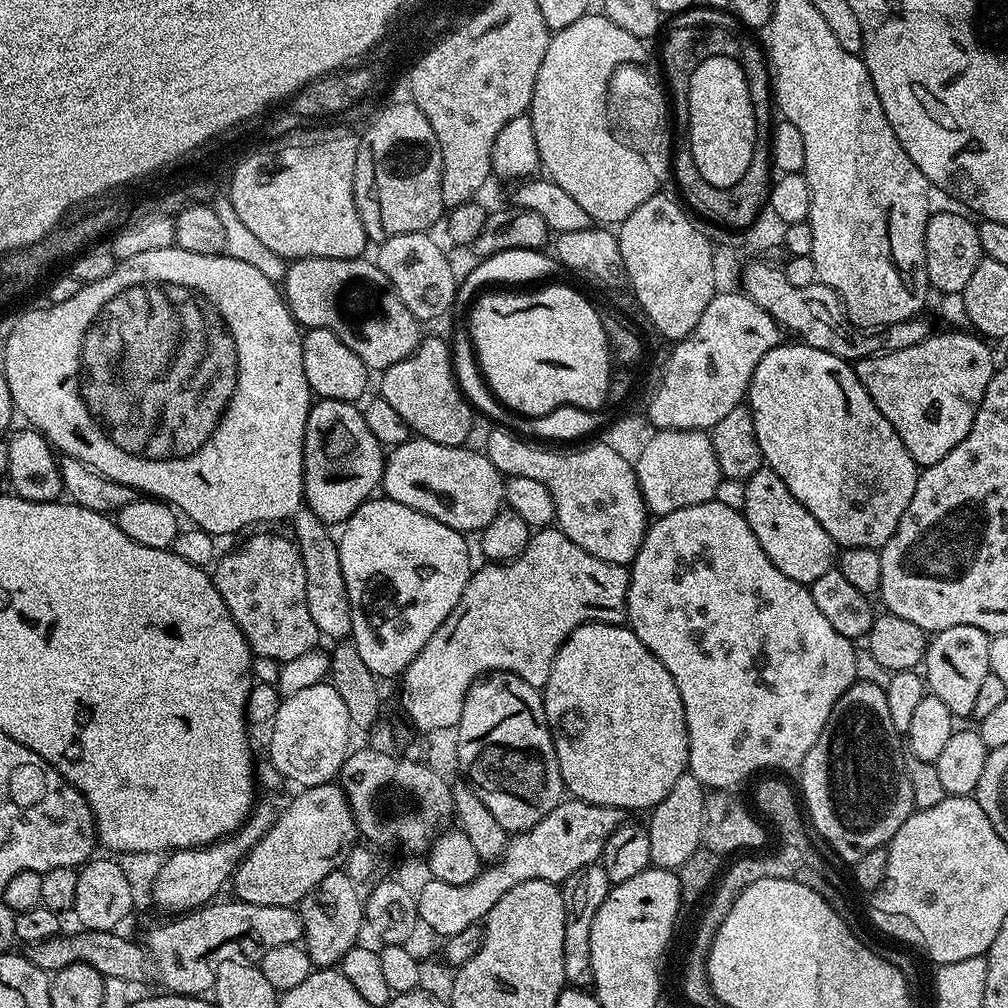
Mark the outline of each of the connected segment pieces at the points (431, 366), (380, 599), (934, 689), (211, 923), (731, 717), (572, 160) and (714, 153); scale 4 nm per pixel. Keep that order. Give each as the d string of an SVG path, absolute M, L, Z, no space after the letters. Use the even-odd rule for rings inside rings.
M425 335L420 345L409 356L402 358L402 362L394 362L394 366L383 369L379 373L380 388L378 394L397 412L402 422L406 422L409 433L415 434L419 439L438 442L442 446L455 448L469 443L468 435L472 432L472 416L474 409L465 399L460 387L453 376L452 354L447 339L440 336Z
M369 498L365 500L362 506L358 506L355 514L349 520L343 521L342 528L344 528L344 533L338 536L342 578L346 578L346 594L348 595L350 614L352 615L352 635L350 640L351 643L355 644L359 657L366 662L366 666L370 668L375 677L399 677L410 666L410 662L414 662L414 658L418 658L422 646L426 646L426 642L430 642L430 634L434 634L434 630L438 630L438 626L442 626L442 622L446 622L450 610L454 610L454 606L458 606L458 598L462 598L462 590L466 590L468 579L472 577L474 563L472 564L471 558L468 557L468 544L464 541L467 540L465 533L456 532L450 526L446 526L442 522L438 522L418 510L414 510L402 502L394 502L387 498L376 499Z
M950 626L929 639L928 651L922 661L922 675L927 691L938 697L952 711L953 717L972 716L979 689L992 666L991 645L989 633L978 630L978 626Z
M229 898L225 904L209 902L202 908L194 908L190 912L168 918L165 924L152 928L148 937L142 940L146 949L151 967L160 975L160 980L165 984L169 993L177 996L199 996L211 993L218 966L222 962L246 962L256 964L270 954L277 946L295 944L303 937L304 927L300 921L299 911L295 907L283 908L282 906L254 906L235 898Z
M715 499L698 502L694 506L682 506L682 510L657 516L649 523L642 546L630 565L626 624L640 639L642 646L646 646L646 650L650 650L650 654L654 654L654 658L670 670L674 686L678 686L688 731L687 771L692 772L694 778L698 778L708 790L732 790L751 772L760 772L763 768L799 769L810 746L818 742L818 734L822 734L834 702L838 702L838 698L842 698L848 687L858 680L855 672L857 645L830 626L830 621L822 615L822 610L818 610L818 602L814 602L811 591L805 585L794 582L794 578L786 578L786 574L782 574L782 570L766 558L766 550L762 550L758 538L754 538L754 530L750 530L743 511Z
M586 14L578 18L578 22L570 22L570 26L566 26L560 32L551 33L546 46L546 58L542 58L542 66L538 66L530 115L534 126L534 138L538 142L540 162L547 179L562 186L562 190L566 190L566 194L570 194L570 198L574 198L574 202L578 202L578 206L582 206L582 210L586 210L588 217L597 225L619 226L626 218L630 218L630 214L634 214L634 210L638 210L638 206L642 206L642 202L657 195L663 189L660 187L663 186L664 179L669 179L670 157L674 151L674 136L670 131L670 100L666 95L661 65L654 59L653 53L652 56L648 53L649 45L634 38L634 34L614 26L610 18L602 14L592 15Z
M711 56L706 58L690 74L688 87L688 146L692 149L697 177L703 183L715 188L736 188L750 166L756 141L756 111L750 98L748 78L744 66L732 56Z

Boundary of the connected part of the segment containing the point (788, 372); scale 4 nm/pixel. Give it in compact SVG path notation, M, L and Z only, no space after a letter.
M782 342L767 352L748 383L746 407L752 412L763 463L818 518L822 530L830 534L833 542L844 548L879 550L894 534L902 514L906 514L921 469L910 458L910 450L902 446L902 438L898 438L894 426L874 406L849 361L809 344L791 343Z

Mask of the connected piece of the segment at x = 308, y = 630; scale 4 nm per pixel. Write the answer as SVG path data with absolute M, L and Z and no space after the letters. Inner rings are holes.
M260 532L242 541L233 552L223 553L215 561L216 572L211 573L226 610L230 610L253 653L279 662L306 655L318 641L314 618L306 607L308 567L299 547L288 540L272 532Z

